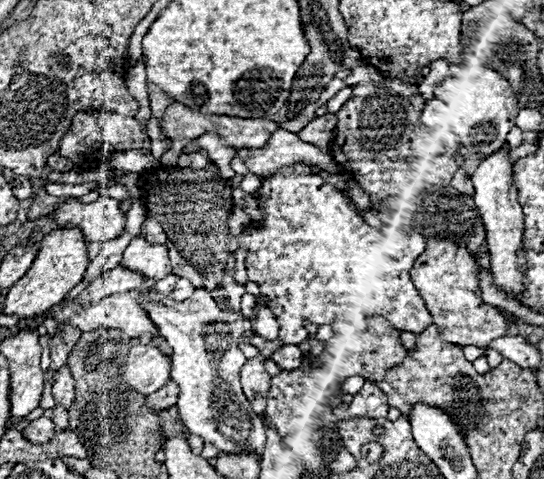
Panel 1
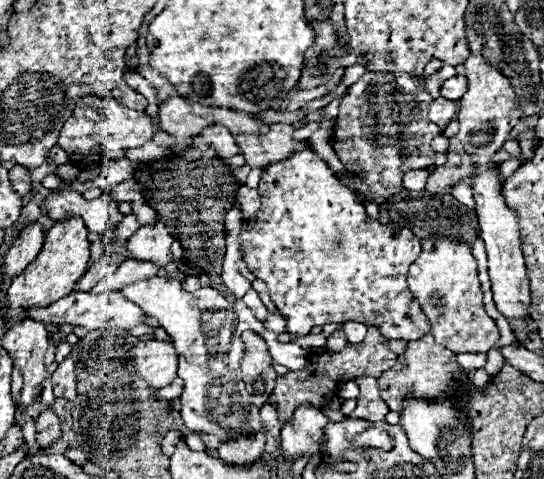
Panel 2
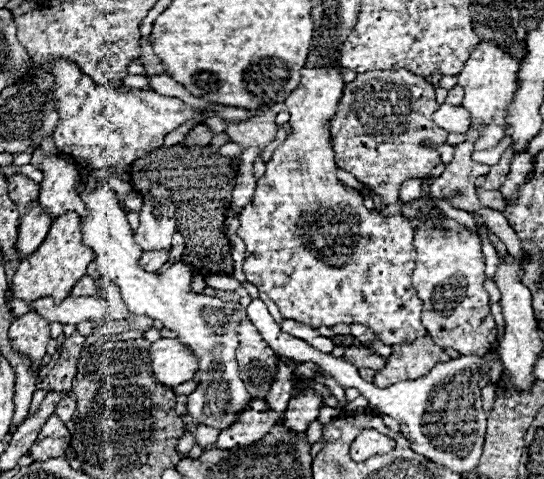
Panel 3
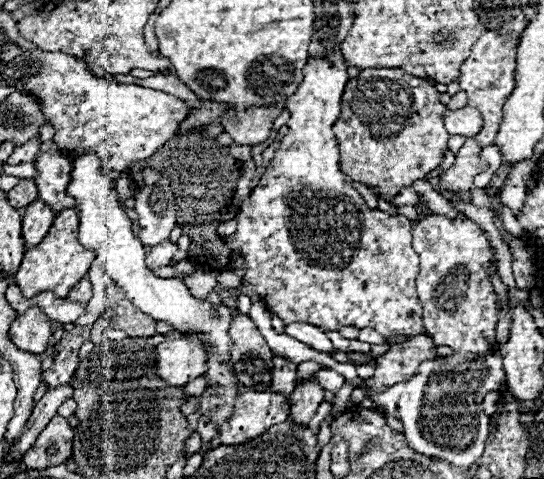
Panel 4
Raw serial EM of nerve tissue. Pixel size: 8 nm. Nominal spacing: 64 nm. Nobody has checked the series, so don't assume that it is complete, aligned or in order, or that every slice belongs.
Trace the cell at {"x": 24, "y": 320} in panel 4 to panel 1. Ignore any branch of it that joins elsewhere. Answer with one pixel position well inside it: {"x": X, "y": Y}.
{"x": 23, "y": 350}

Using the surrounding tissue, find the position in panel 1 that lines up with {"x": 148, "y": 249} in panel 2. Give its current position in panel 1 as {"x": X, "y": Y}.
{"x": 145, "y": 254}

